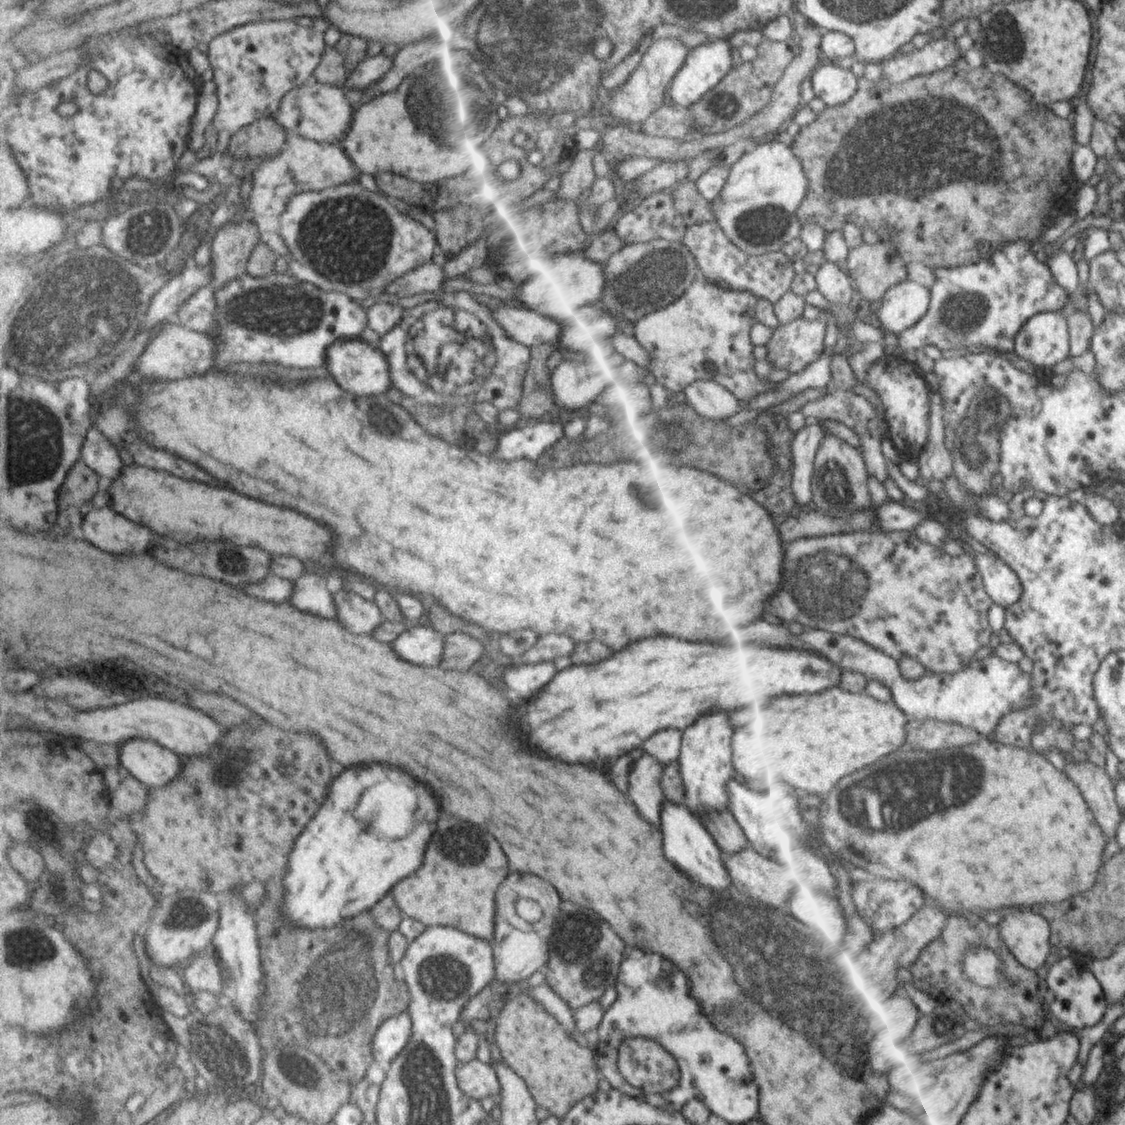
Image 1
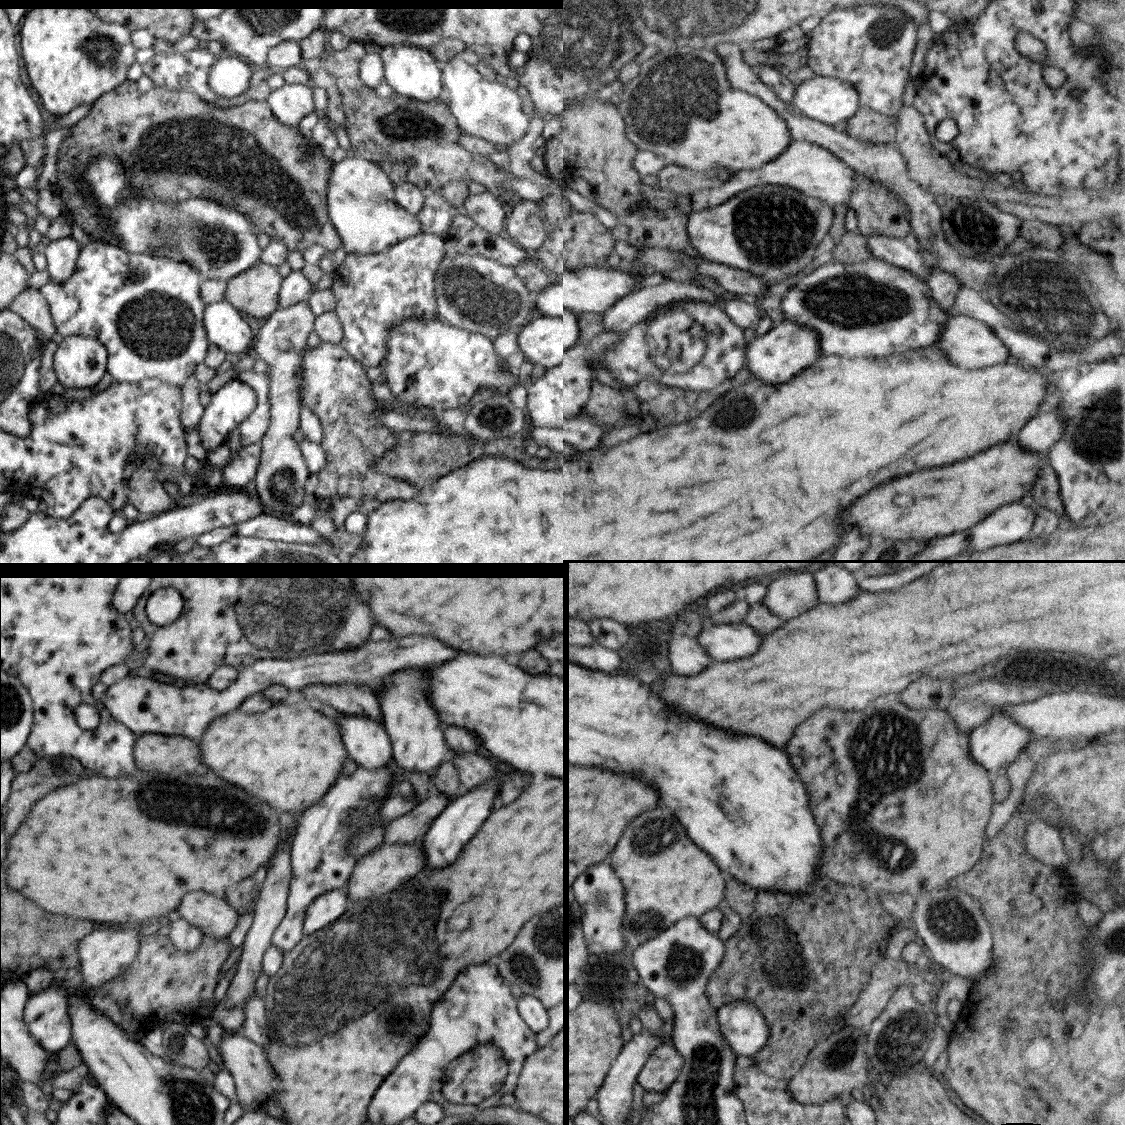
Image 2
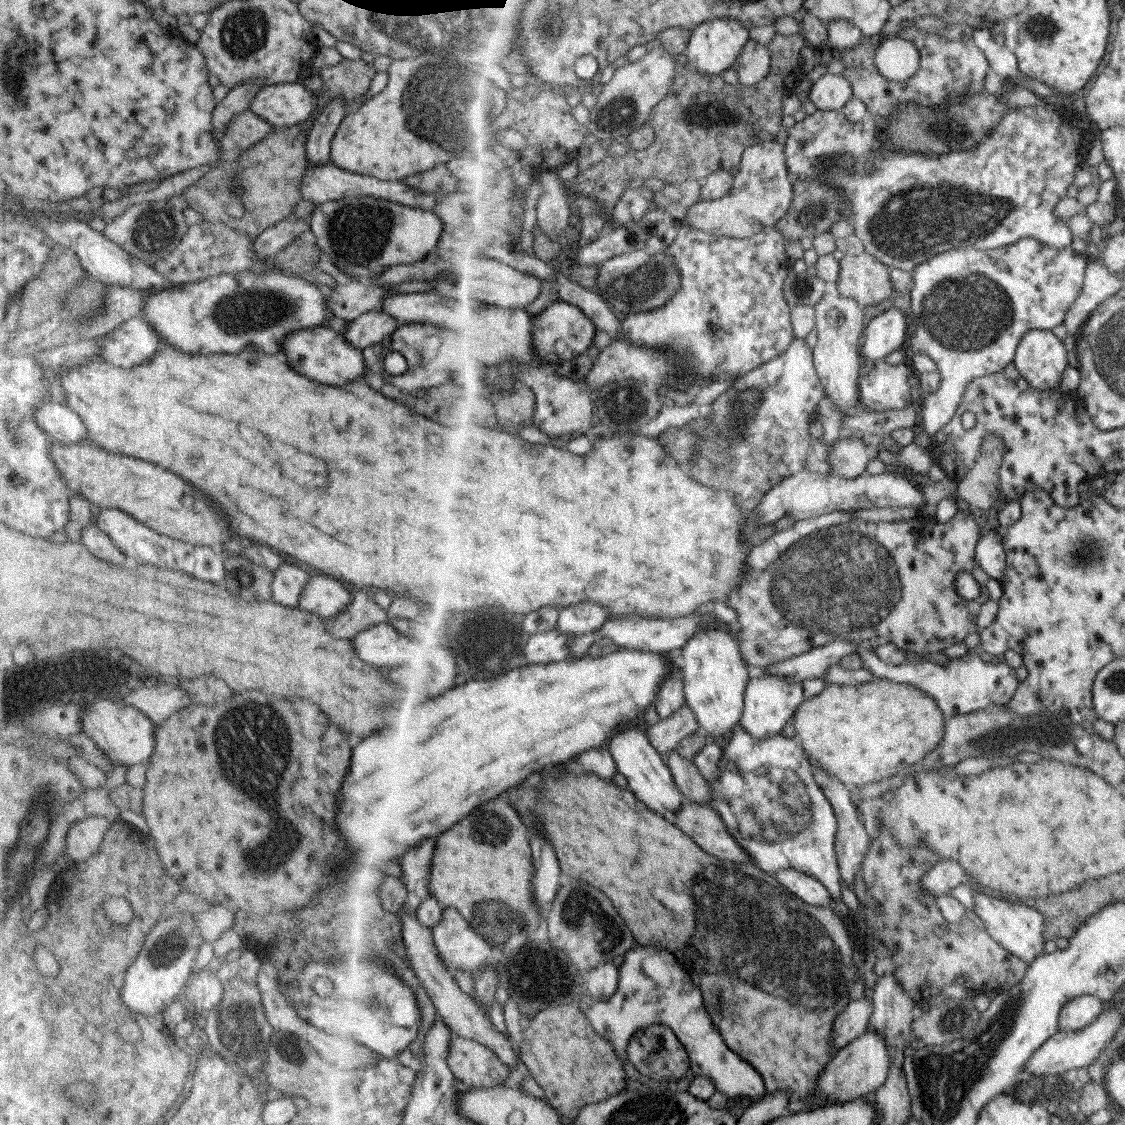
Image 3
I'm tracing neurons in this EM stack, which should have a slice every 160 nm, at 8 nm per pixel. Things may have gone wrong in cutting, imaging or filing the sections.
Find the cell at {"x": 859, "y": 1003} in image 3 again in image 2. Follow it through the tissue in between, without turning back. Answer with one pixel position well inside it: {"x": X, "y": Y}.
{"x": 254, "y": 1027}

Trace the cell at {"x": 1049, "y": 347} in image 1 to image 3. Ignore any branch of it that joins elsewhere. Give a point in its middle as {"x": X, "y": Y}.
{"x": 1041, "y": 358}

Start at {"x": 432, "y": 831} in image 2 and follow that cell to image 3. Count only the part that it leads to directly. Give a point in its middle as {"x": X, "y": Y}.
{"x": 647, "y": 771}

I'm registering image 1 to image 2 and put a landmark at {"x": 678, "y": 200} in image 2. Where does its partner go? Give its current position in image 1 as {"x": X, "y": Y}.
{"x": 449, "y": 209}

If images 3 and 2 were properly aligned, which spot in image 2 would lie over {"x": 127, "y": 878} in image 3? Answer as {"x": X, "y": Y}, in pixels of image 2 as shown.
{"x": 1002, "y": 872}

